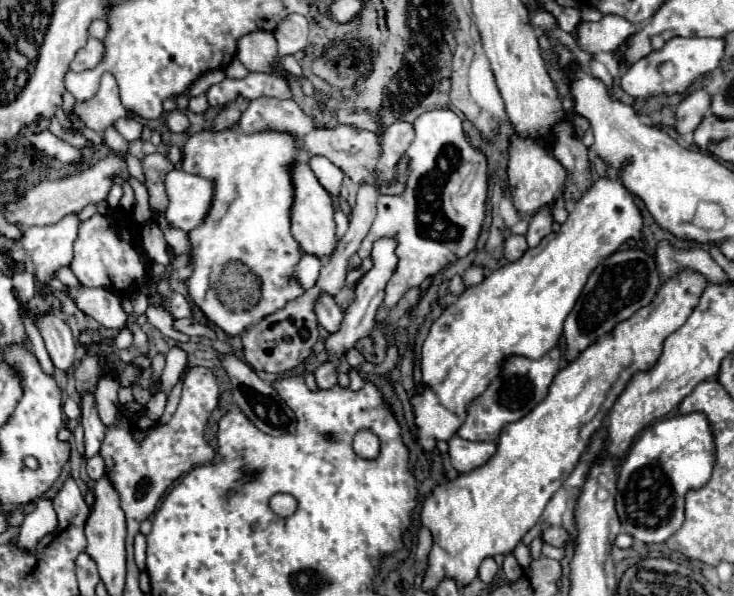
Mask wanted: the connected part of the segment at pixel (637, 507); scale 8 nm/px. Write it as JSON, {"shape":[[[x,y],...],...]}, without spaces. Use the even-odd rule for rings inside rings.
{"shape":[[[689,413],[689,415],[675,415],[667,419],[659,419],[647,429],[641,431],[639,439],[631,445],[625,461],[619,469],[617,479],[617,515],[621,519],[621,527],[631,537],[643,541],[643,543],[663,543],[667,541],[683,523],[683,505],[685,495],[691,489],[703,487],[713,473],[715,467],[715,441],[711,423],[705,413]]]}

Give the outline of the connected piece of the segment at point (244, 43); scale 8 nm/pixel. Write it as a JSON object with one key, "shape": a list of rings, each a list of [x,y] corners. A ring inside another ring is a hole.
{"shape":[[[253,31],[241,37],[237,47],[237,59],[245,65],[247,71],[289,77],[283,67],[283,59],[277,53],[277,41],[269,31]]]}

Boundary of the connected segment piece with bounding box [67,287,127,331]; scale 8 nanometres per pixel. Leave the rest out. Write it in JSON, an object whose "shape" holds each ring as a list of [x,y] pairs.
{"shape":[[[67,287],[69,297],[75,305],[107,329],[123,329],[127,325],[127,313],[121,309],[119,297],[105,289],[89,287]]]}

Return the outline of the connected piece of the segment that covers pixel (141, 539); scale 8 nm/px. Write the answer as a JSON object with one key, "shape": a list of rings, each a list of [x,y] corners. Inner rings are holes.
{"shape":[[[145,535],[135,537],[135,563],[141,571],[145,571]]]}

